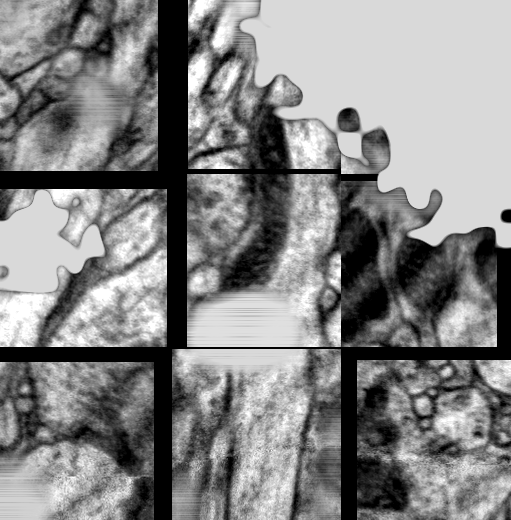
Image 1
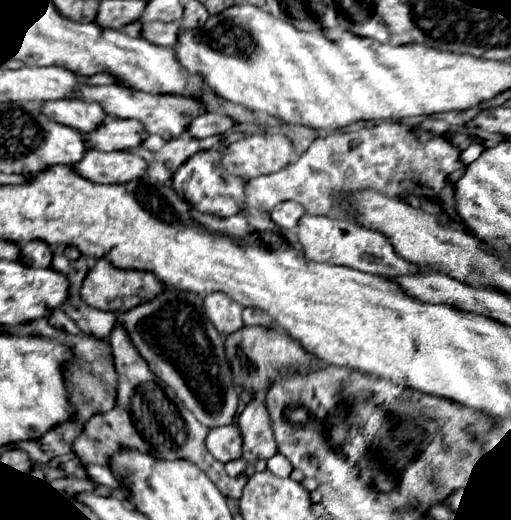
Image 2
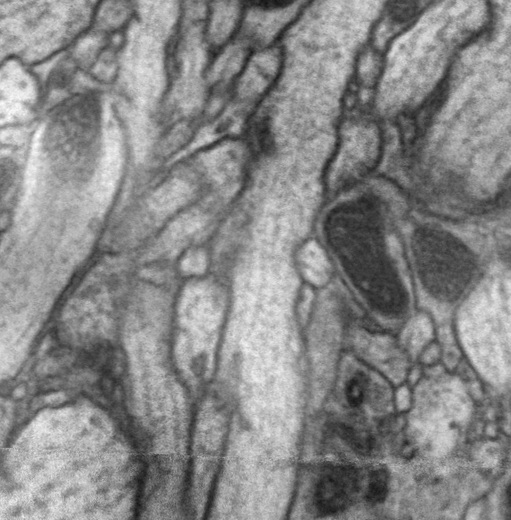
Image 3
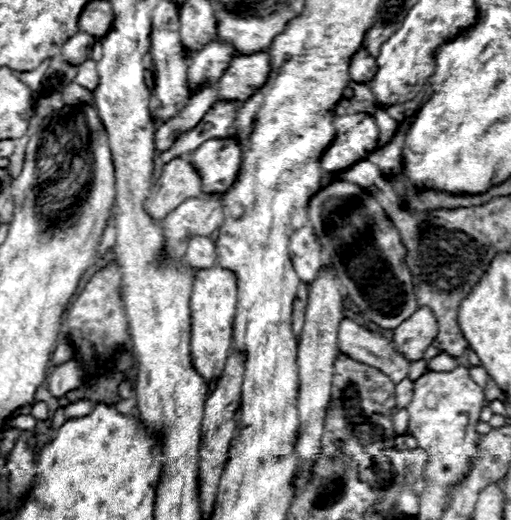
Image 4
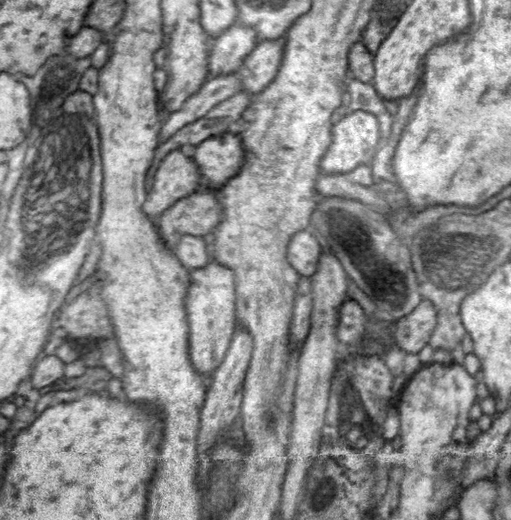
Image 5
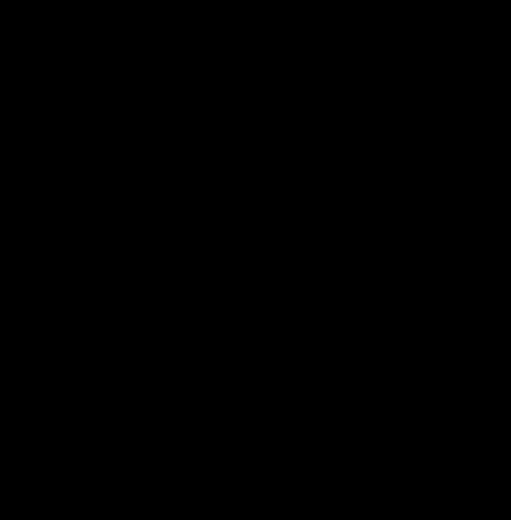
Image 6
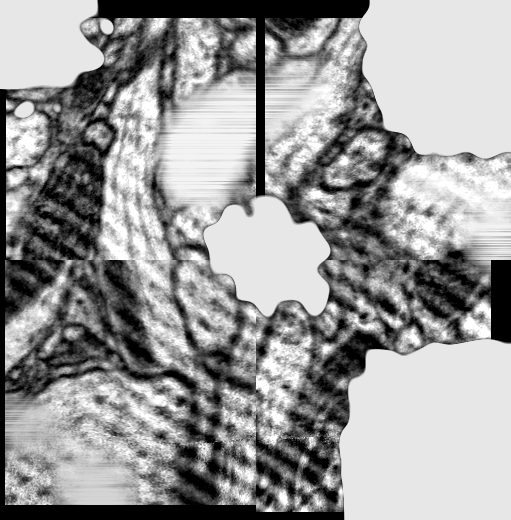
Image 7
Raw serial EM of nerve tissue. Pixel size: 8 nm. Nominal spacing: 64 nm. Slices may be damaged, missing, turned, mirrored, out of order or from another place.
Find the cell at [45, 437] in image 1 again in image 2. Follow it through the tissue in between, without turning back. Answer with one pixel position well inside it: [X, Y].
[472, 153]

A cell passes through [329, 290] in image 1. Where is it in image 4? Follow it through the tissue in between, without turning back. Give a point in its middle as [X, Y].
[299, 308]

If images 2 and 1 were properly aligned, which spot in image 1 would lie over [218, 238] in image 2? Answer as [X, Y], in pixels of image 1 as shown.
[272, 230]

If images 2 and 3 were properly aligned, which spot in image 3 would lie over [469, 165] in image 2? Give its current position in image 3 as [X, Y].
[62, 406]

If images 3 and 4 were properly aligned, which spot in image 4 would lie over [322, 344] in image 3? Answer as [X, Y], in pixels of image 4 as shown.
[316, 344]

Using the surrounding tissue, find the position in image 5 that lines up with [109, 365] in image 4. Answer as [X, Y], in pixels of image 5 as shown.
[98, 364]

